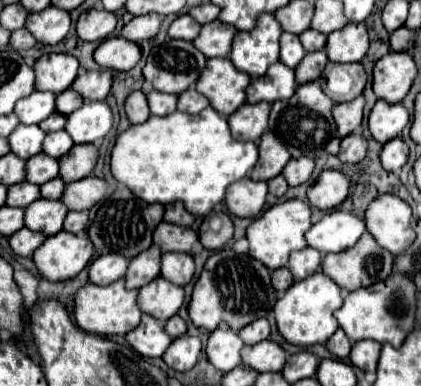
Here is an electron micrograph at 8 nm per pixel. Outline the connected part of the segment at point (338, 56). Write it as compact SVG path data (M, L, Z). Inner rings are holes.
M348 23L328 35L326 55L334 63L356 63L368 51L368 31L364 23Z

